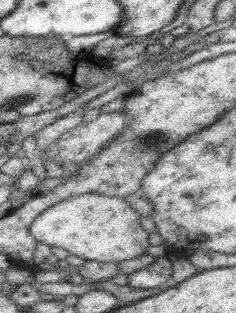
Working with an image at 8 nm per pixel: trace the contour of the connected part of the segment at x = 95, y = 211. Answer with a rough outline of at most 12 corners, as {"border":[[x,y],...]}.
{"border":[[72,195],[28,233],[84,260],[136,259],[151,245],[121,197]]}

